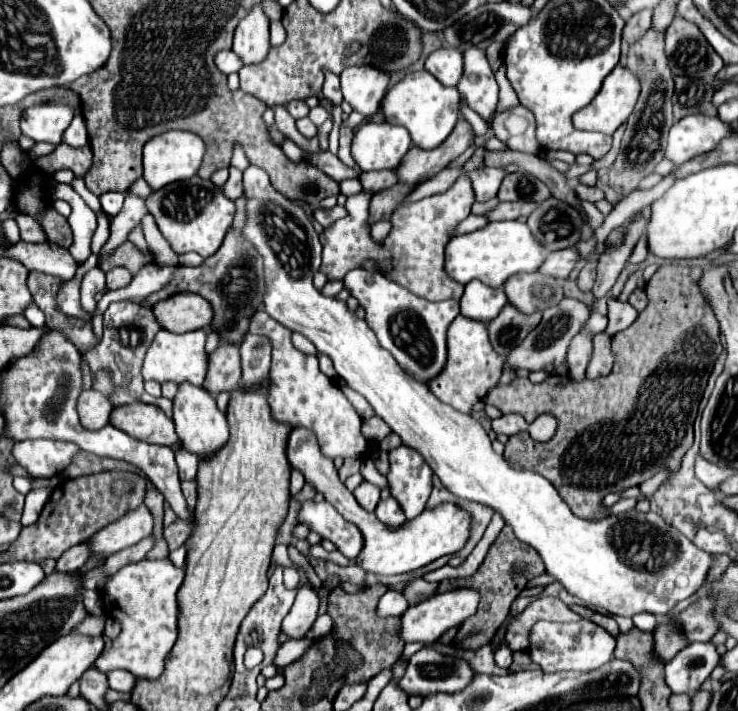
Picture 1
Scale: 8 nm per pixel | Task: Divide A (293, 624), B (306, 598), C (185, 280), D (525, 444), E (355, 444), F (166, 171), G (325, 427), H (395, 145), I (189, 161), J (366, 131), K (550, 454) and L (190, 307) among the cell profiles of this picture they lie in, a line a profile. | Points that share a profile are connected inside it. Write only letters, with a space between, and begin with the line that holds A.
A B
C
D K
E G
F I
H J
L

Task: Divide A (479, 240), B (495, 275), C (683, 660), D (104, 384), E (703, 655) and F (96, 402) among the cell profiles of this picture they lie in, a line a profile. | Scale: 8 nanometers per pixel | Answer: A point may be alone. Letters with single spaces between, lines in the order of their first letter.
A B
C E
D
F

